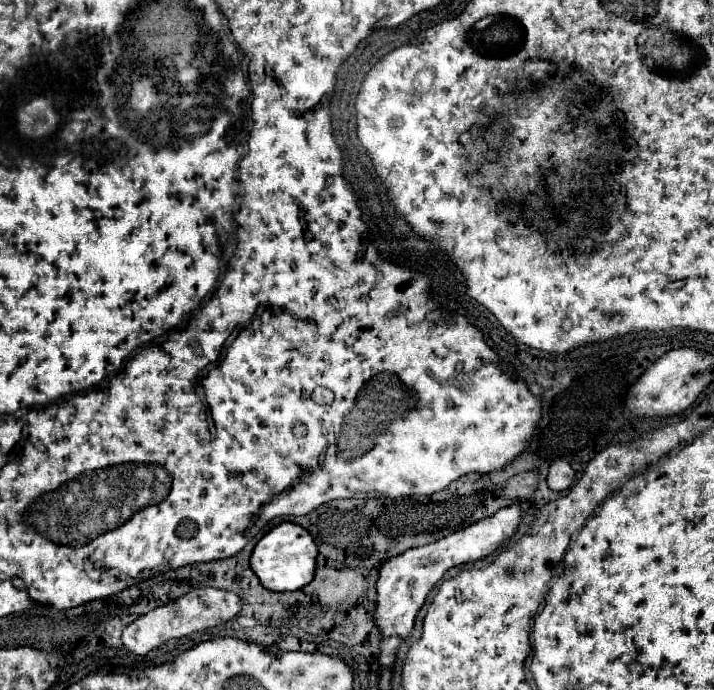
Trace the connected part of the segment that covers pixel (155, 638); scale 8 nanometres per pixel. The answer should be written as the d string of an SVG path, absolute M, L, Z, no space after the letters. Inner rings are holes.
M202 587L192 589L190 593L182 595L176 601L170 601L162 607L156 607L148 611L146 615L140 615L134 623L130 623L122 633L124 647L134 655L148 655L152 649L158 649L170 639L180 639L196 631L206 631L212 627L218 627L230 619L234 619L242 609L242 601L232 591L222 591L214 587Z

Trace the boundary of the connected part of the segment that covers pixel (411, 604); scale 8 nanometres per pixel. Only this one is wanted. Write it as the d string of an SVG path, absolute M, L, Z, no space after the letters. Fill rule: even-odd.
M514 503L512 507L500 509L494 517L482 519L482 521L478 521L466 529L460 529L436 543L408 549L400 555L388 559L380 567L380 575L378 575L378 583L376 583L378 599L376 599L376 609L374 609L374 625L378 627L378 633L380 633L380 665L392 667L398 645L412 631L416 613L424 605L432 587L442 579L442 575L454 565L478 561L478 559L494 553L496 547L516 531L518 523L520 523L520 507Z

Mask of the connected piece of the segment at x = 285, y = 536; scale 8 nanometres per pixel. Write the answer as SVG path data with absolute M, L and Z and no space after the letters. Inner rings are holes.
M280 523L270 529L254 547L250 557L250 567L260 579L260 583L270 591L298 591L312 577L316 567L316 545L310 533L296 523Z

